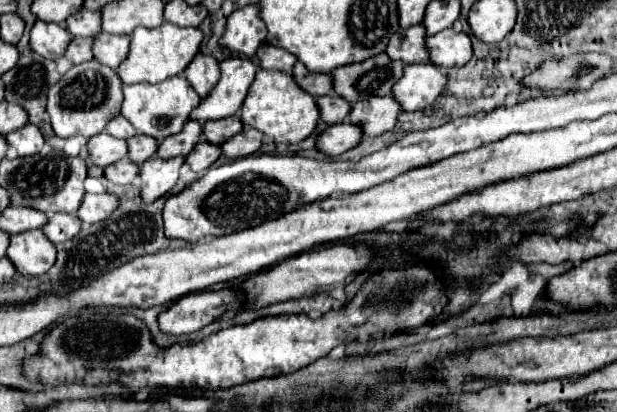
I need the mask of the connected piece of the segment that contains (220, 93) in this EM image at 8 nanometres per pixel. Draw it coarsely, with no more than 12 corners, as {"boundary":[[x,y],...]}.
{"boundary":[[248,57],[220,61],[220,81],[190,119],[236,115],[258,67]]}

